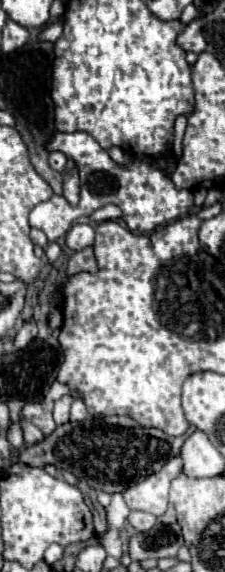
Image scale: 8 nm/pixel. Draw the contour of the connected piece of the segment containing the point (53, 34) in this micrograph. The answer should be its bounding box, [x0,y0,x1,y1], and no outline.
[40,18,64,42]

